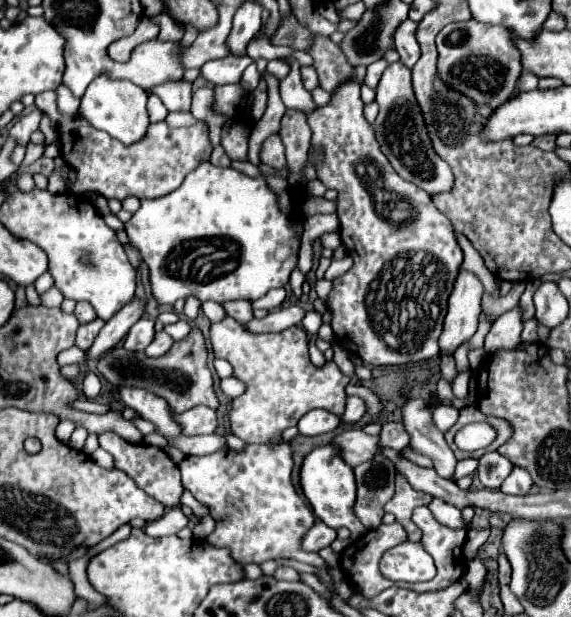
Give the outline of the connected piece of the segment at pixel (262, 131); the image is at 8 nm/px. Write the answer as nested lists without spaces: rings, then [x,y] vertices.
[[[265,71],[264,78],[267,83],[268,101],[267,108],[262,118],[253,126],[248,140],[248,161],[259,166],[261,146],[265,139],[280,130],[281,119],[287,108],[283,104],[279,94],[279,81],[273,75]]]

